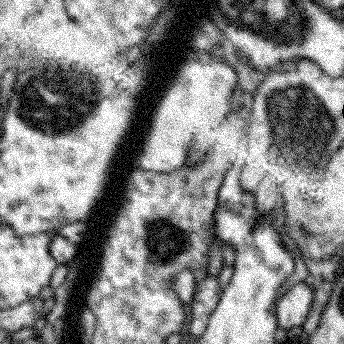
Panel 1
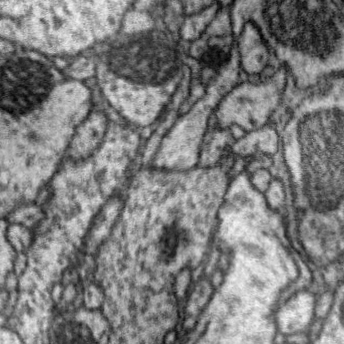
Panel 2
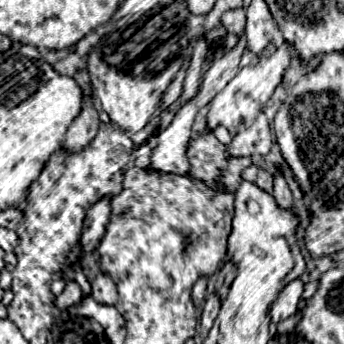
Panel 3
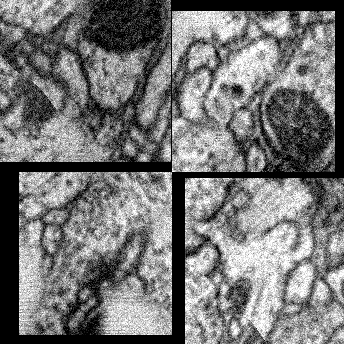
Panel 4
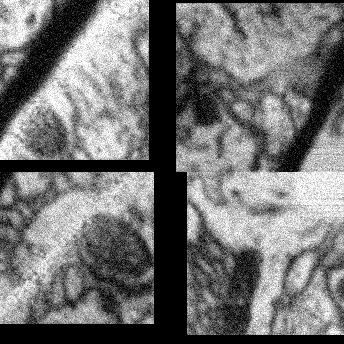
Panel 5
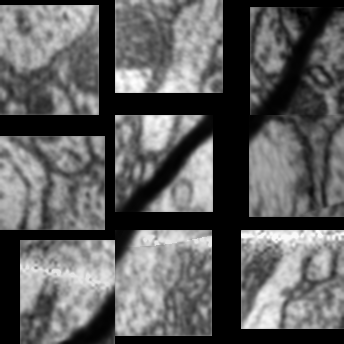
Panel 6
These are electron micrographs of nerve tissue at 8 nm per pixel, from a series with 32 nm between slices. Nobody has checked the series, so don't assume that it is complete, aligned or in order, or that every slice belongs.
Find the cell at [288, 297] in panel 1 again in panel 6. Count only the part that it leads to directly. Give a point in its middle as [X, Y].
[321, 265]

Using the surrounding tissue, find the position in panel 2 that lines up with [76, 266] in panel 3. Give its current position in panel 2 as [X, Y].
[76, 271]

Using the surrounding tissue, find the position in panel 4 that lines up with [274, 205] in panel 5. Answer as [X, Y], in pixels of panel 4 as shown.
[267, 228]

